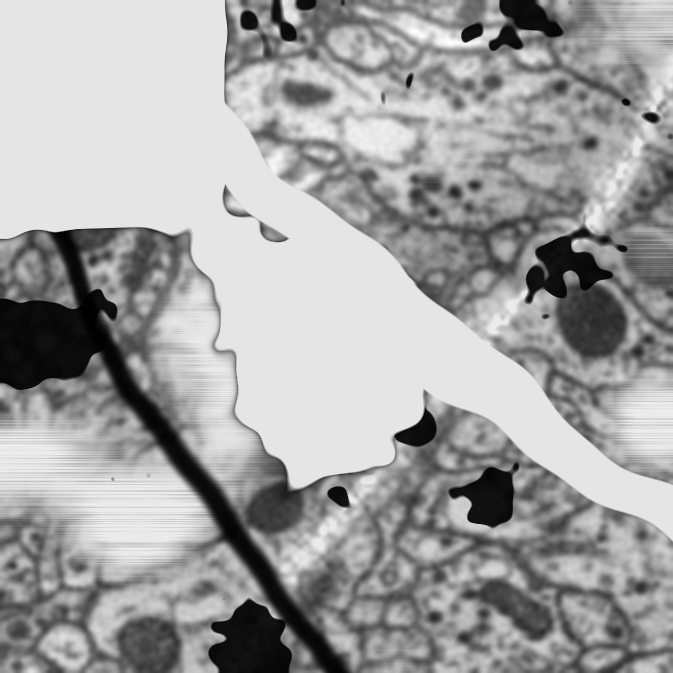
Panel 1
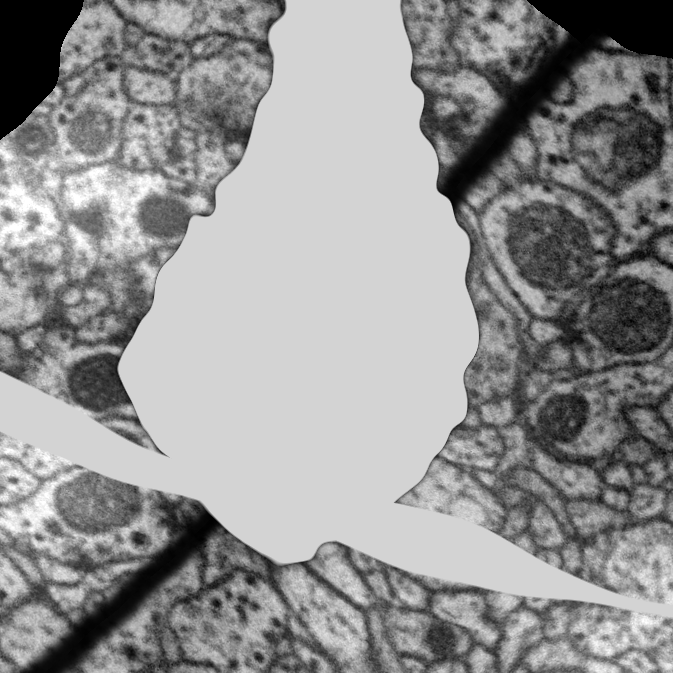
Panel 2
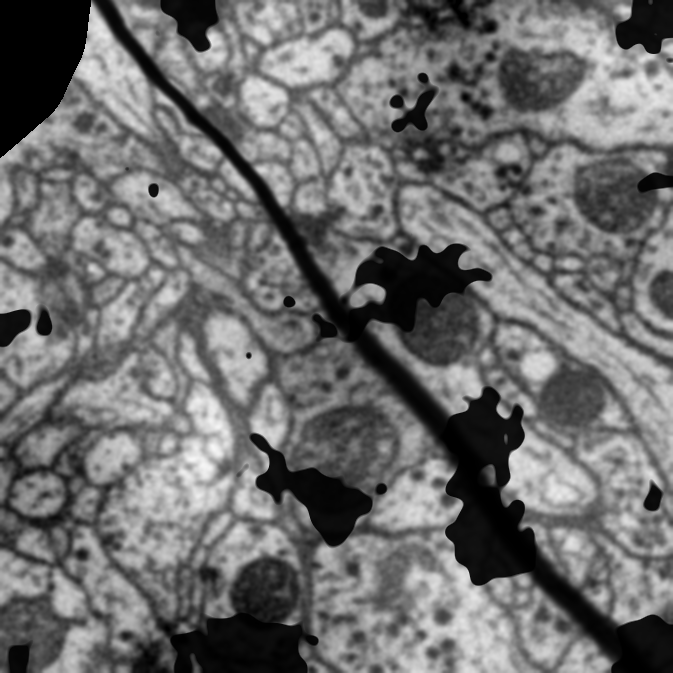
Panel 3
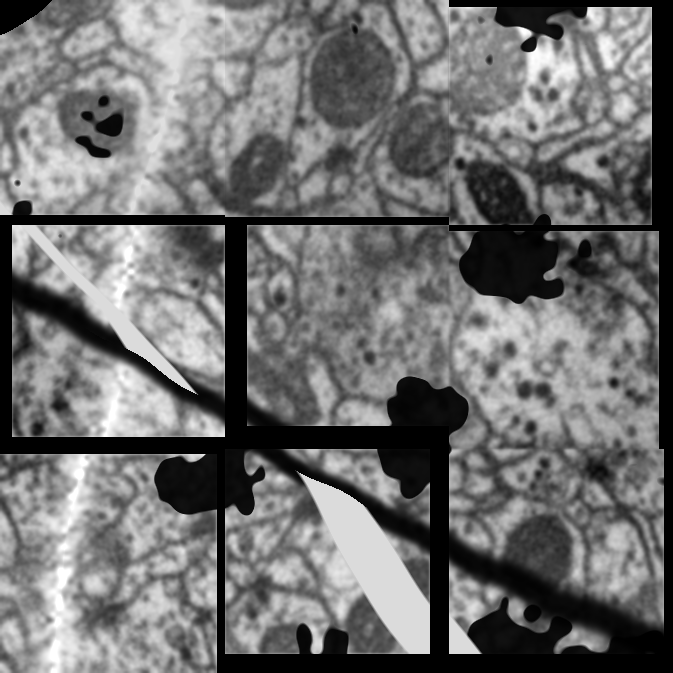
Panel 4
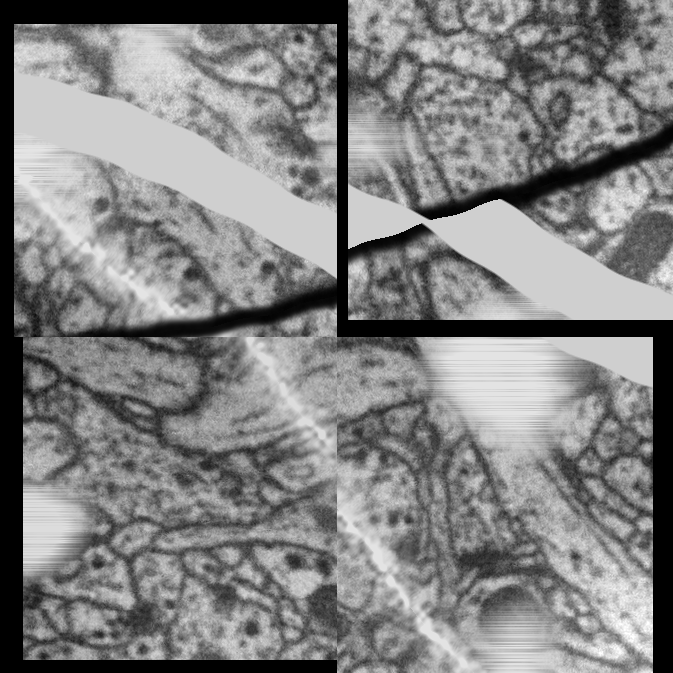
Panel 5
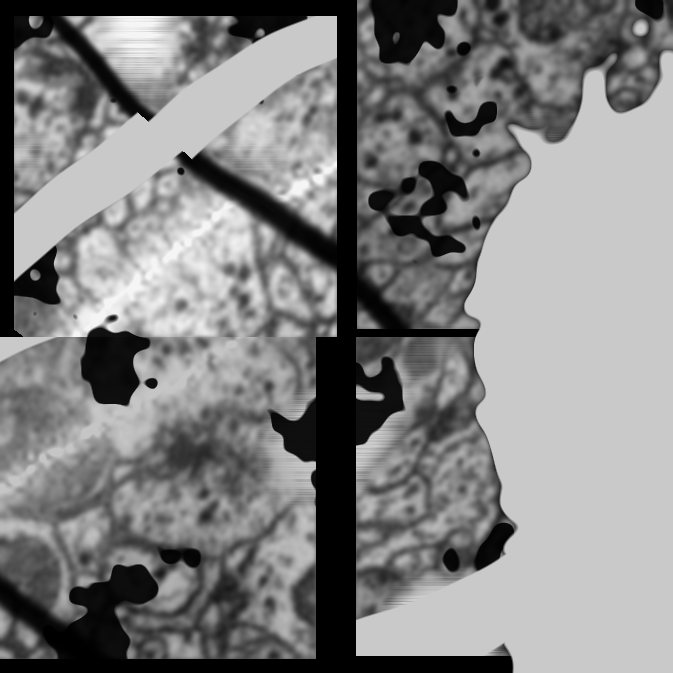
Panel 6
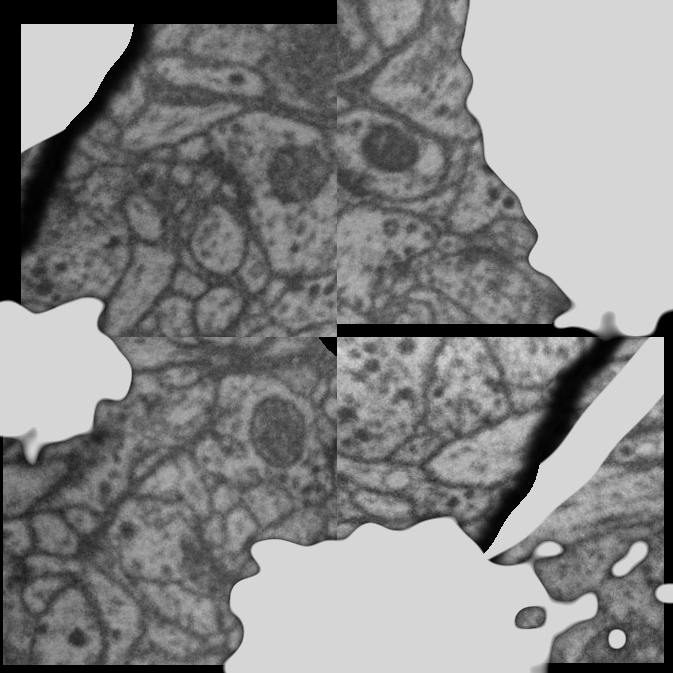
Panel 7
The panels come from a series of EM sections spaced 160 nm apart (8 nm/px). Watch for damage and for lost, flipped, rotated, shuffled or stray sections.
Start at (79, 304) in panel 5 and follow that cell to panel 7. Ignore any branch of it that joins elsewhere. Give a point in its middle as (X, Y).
(267, 503)

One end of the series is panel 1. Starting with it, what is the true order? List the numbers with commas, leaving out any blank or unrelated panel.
1, 4, 2, 6, 7, 3, 5

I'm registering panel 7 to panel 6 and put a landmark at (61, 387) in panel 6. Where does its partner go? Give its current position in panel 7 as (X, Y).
(16, 638)

